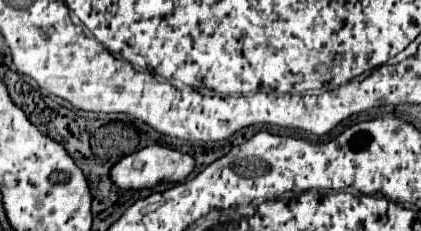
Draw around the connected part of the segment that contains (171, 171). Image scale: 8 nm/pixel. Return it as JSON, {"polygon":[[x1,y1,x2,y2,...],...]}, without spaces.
{"polygon":[[151,145,145,147,133,155,123,157,113,169,111,169,111,179,115,185,119,185,121,189,143,189,143,187,153,187,161,181,169,181,169,183,181,183,189,177,189,173,195,167,195,159,187,153,169,149,169,147,161,147,161,145]]}

